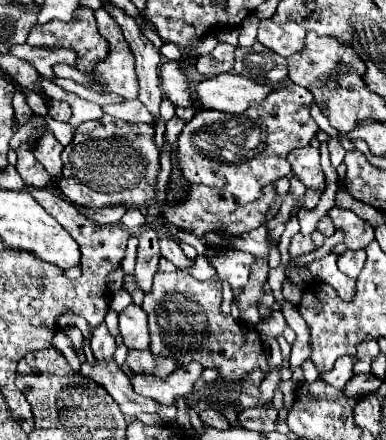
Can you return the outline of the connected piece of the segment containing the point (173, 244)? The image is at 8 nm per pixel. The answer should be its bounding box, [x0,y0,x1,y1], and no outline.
[160,236,194,268]

